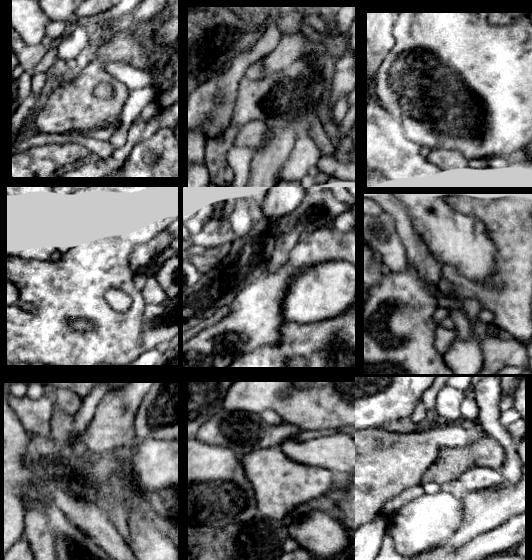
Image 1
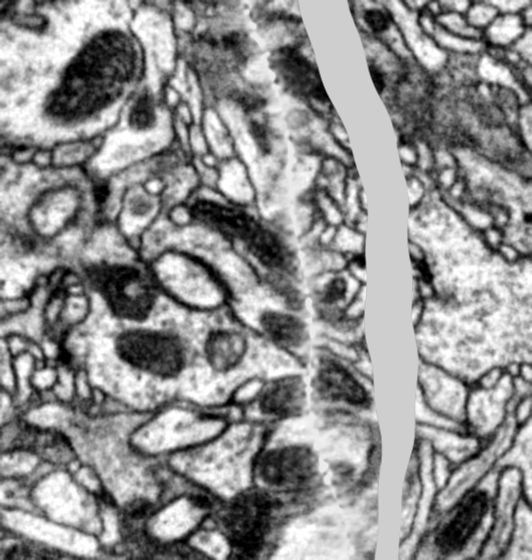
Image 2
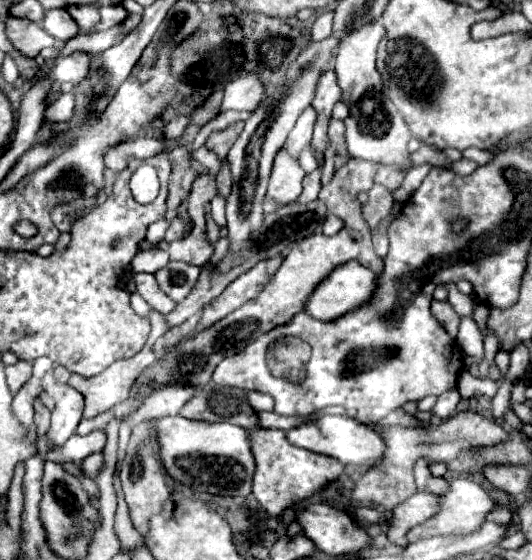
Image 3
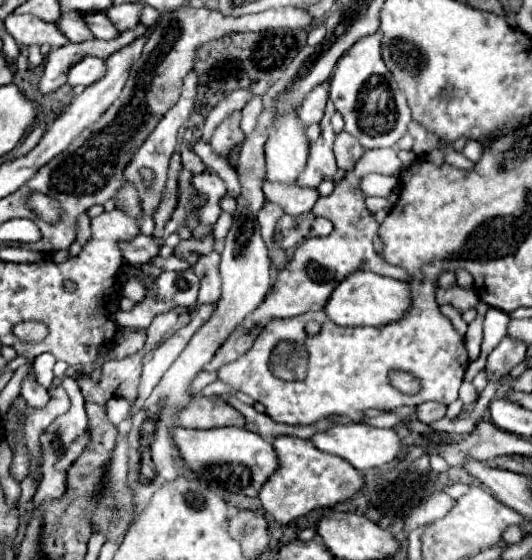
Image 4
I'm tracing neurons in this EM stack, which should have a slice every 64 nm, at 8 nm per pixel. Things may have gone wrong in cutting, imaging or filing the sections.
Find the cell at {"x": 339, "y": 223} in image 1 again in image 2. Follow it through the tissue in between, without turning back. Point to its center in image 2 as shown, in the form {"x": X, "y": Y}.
{"x": 180, "y": 215}

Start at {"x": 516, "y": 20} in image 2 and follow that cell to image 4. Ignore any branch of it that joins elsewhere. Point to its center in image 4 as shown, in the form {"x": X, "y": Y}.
{"x": 71, "y": 24}

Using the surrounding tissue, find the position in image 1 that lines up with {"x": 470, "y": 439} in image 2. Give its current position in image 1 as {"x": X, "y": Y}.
{"x": 82, "y": 469}

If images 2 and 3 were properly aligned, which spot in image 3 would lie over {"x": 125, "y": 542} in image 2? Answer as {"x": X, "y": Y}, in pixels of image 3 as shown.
{"x": 378, "y": 547}

